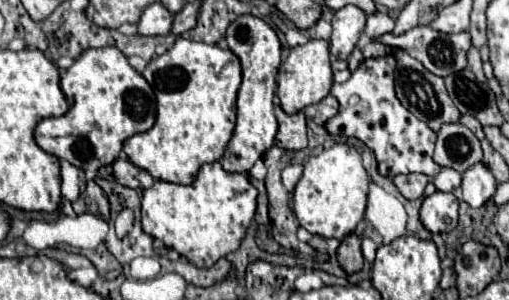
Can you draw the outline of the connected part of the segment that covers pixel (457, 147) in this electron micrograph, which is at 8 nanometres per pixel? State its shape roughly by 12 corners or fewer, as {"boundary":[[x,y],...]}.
{"boundary":[[460,123],[438,131],[434,161],[464,173],[482,161],[476,135]]}

